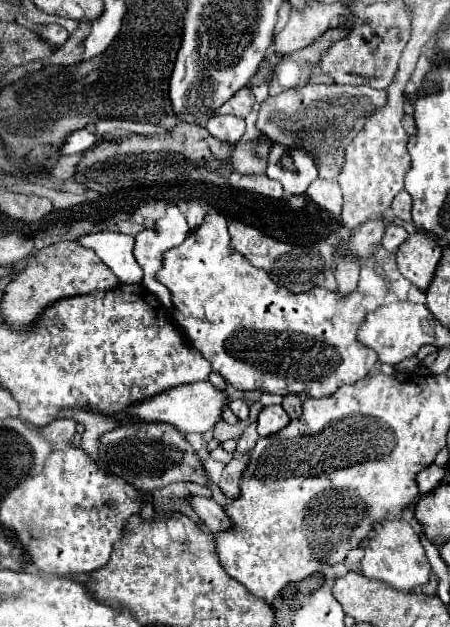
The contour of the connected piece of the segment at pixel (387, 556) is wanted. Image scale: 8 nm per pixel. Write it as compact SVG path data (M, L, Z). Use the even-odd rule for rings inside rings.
M387 518L373 532L375 534L367 538L367 544L363 546L365 554L361 560L361 572L371 580L383 580L397 590L419 592L421 584L431 576L431 566L413 526L403 518Z

